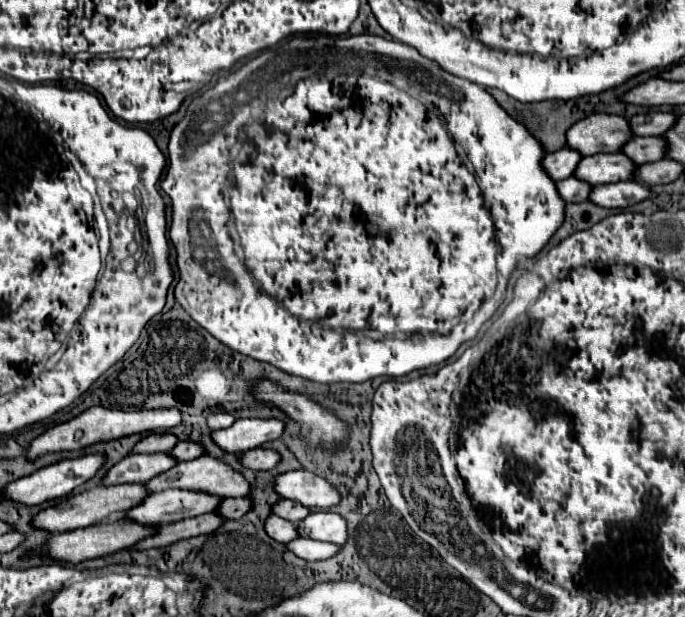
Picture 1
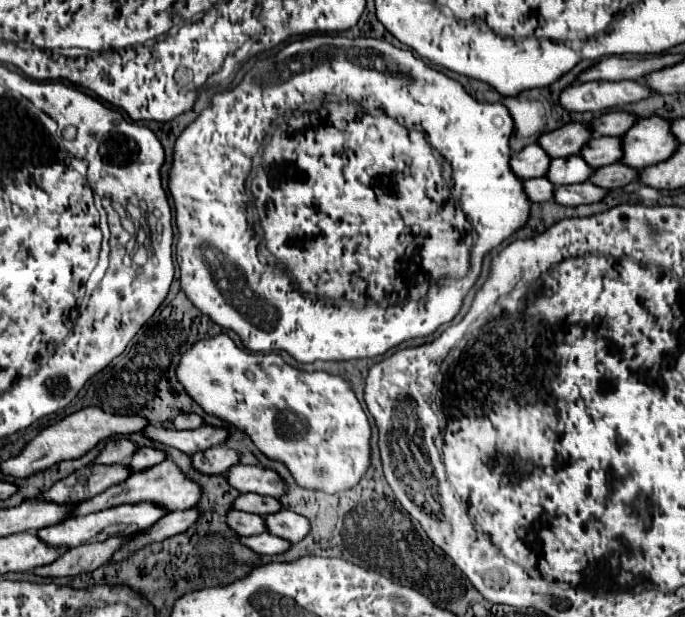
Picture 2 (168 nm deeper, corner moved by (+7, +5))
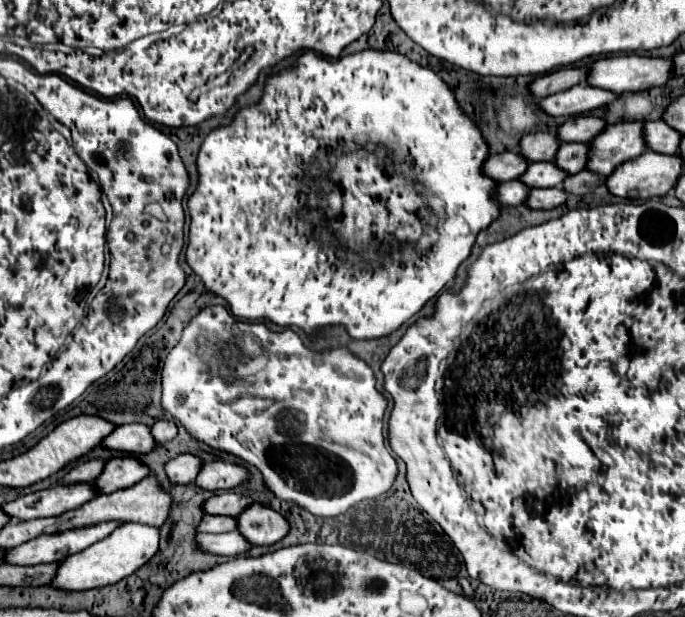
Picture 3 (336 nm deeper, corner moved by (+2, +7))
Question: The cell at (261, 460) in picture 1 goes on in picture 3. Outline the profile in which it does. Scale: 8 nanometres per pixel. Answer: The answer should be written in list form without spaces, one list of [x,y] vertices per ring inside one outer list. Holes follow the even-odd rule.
[[[180,453],[178,457],[166,463],[166,473],[172,483],[194,483],[196,471],[200,471],[204,461],[192,453]]]

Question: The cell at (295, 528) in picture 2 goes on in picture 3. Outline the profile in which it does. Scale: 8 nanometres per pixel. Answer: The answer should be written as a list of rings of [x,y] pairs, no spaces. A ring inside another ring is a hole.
[[[254,503],[238,515],[238,531],[254,545],[274,545],[290,533],[290,523],[278,511]]]

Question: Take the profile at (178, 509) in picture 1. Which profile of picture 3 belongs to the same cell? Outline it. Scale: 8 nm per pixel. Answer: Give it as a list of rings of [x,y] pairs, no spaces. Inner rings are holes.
[[[104,521],[102,525],[88,525],[80,529],[70,529],[64,533],[42,535],[32,541],[26,541],[20,547],[6,551],[6,563],[16,565],[38,565],[50,561],[62,561],[74,553],[84,551],[86,547],[94,545],[96,541],[108,537],[120,521]]]

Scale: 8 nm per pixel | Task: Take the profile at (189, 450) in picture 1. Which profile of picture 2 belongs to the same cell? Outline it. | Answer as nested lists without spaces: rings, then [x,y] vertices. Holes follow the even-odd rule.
[[[143,447],[143,449],[139,449],[139,451],[135,451],[135,457],[131,459],[131,473],[133,471],[139,471],[139,469],[147,469],[147,467],[151,467],[151,465],[155,465],[155,463],[161,463],[165,459],[165,453],[163,451],[159,451],[159,449],[147,449],[147,447]]]

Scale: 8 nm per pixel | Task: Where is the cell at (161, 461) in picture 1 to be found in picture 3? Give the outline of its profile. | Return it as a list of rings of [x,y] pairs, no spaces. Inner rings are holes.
[[[92,483],[54,485],[44,491],[22,495],[12,503],[2,505],[2,509],[6,513],[12,513],[18,521],[28,521],[34,517],[54,517],[58,513],[66,513],[68,509],[84,505],[94,495],[96,487]]]

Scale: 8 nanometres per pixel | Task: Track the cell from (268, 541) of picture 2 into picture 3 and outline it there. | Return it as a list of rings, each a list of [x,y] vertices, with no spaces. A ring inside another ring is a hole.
[[[238,531],[220,533],[220,535],[202,533],[198,537],[198,541],[200,541],[202,549],[208,549],[208,553],[216,553],[216,555],[244,555],[254,547]]]

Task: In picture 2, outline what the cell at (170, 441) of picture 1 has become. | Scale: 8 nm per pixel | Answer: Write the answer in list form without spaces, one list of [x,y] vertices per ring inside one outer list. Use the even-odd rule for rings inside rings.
[[[119,437],[119,439],[113,439],[105,445],[105,449],[89,463],[89,465],[111,465],[111,463],[129,463],[133,453],[135,453],[137,445],[127,441],[125,437]]]

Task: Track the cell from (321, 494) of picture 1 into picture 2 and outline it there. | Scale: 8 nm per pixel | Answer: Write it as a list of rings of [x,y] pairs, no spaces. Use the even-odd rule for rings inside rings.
[[[237,463],[229,467],[225,477],[227,477],[227,483],[239,493],[257,493],[257,495],[269,495],[269,497],[279,497],[285,493],[285,485],[281,483],[279,475],[271,469]]]

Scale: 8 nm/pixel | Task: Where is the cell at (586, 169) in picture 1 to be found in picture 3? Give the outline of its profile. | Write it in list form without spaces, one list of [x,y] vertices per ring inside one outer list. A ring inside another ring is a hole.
[[[548,161],[548,163],[530,163],[524,177],[520,179],[524,179],[528,187],[558,187],[566,177],[568,173],[564,169],[560,169],[554,161]]]

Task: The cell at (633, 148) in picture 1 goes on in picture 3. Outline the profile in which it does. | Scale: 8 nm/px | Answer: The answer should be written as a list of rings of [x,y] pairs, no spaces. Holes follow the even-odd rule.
[[[590,141],[588,143],[562,143],[556,155],[556,165],[560,165],[560,169],[568,171],[570,175],[576,175],[586,169],[590,149],[592,149]]]

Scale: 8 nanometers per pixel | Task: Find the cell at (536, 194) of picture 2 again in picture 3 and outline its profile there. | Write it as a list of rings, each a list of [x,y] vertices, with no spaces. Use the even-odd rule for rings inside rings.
[[[520,179],[504,181],[498,187],[498,197],[502,205],[524,205],[528,195],[530,195],[530,187]]]

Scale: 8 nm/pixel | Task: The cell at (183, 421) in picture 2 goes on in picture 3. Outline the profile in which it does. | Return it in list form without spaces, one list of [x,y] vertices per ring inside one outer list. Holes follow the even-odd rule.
[[[156,421],[152,425],[152,435],[154,435],[156,441],[166,443],[166,441],[172,441],[178,435],[178,427],[172,421]]]

